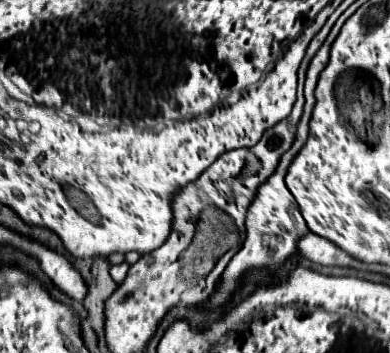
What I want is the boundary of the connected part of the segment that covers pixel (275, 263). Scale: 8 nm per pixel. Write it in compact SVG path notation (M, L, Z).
M321 47L319 55L313 59L313 67L309 69L309 75L307 75L307 81L305 81L305 111L303 111L303 117L297 125L297 135L295 135L295 141L291 145L289 151L283 153L283 157L279 159L279 165L275 169L275 173L259 187L253 203L249 205L249 211L247 211L247 221L245 221L245 227L247 227L247 237L245 237L245 243L241 247L241 251L231 259L231 263L227 265L223 277L221 277L221 285L217 289L217 293L213 295L211 299L211 307L219 307L223 305L231 295L233 291L237 289L239 285L239 277L241 273L245 273L247 269L251 267L269 267L271 271L277 271L287 257L291 257L297 249L297 241L309 233L301 213L299 213L299 207L295 203L295 199L291 197L289 189L285 187L285 181L283 177L287 175L287 167L289 163L293 161L293 157L299 153L299 149L305 145L307 141L307 135L309 135L309 119L311 119L311 111L313 111L313 105L315 105L315 97L313 97L313 91L315 91L315 85L317 85L317 77L321 73L321 69L325 67L325 47Z

